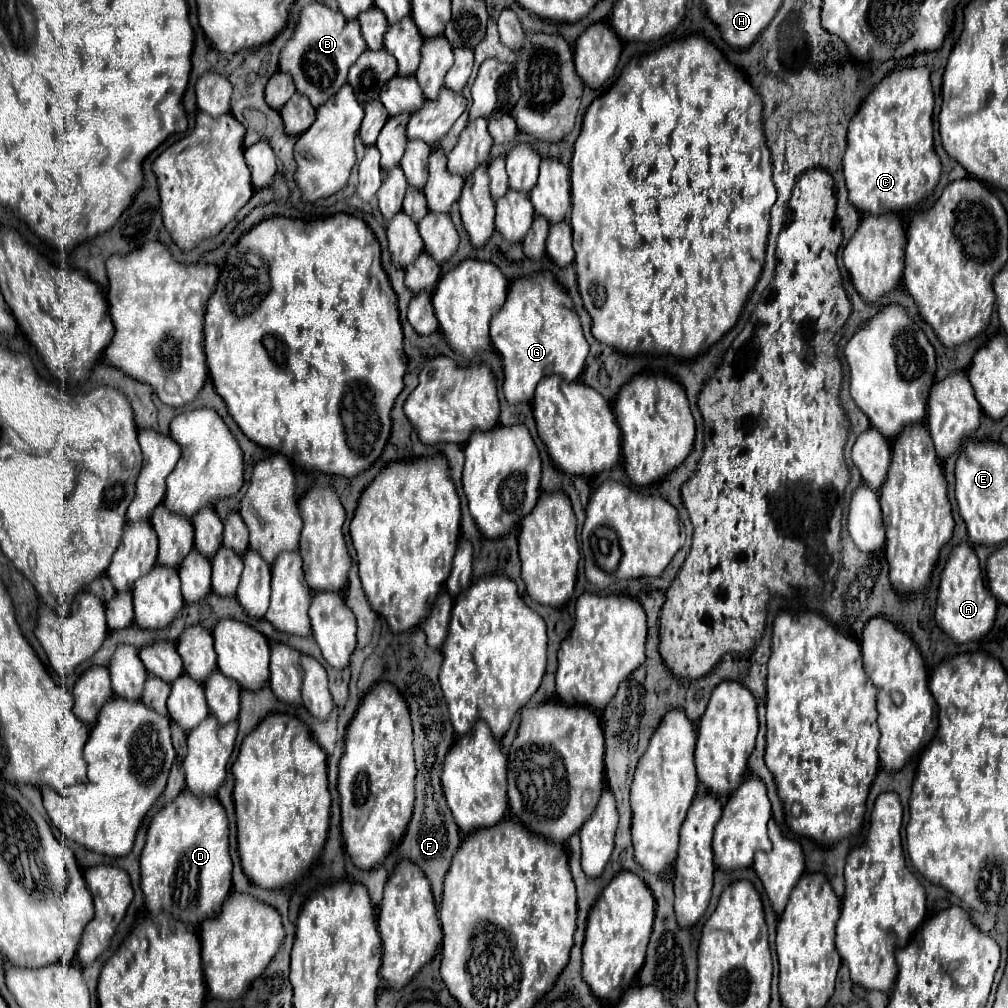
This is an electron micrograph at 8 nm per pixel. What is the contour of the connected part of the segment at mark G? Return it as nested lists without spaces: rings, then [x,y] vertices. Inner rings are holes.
[[[549,272],[517,278],[507,294],[507,302],[491,318],[491,342],[501,354],[505,372],[505,398],[511,404],[531,402],[535,386],[543,376],[559,374],[567,382],[583,374],[589,344],[567,292]]]

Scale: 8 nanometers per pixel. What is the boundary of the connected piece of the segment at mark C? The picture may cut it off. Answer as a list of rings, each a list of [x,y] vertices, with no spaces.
[[[925,66],[895,70],[869,92],[849,124],[843,172],[849,188],[849,202],[869,214],[899,212],[933,194],[941,176],[941,160],[933,148],[933,90]]]

